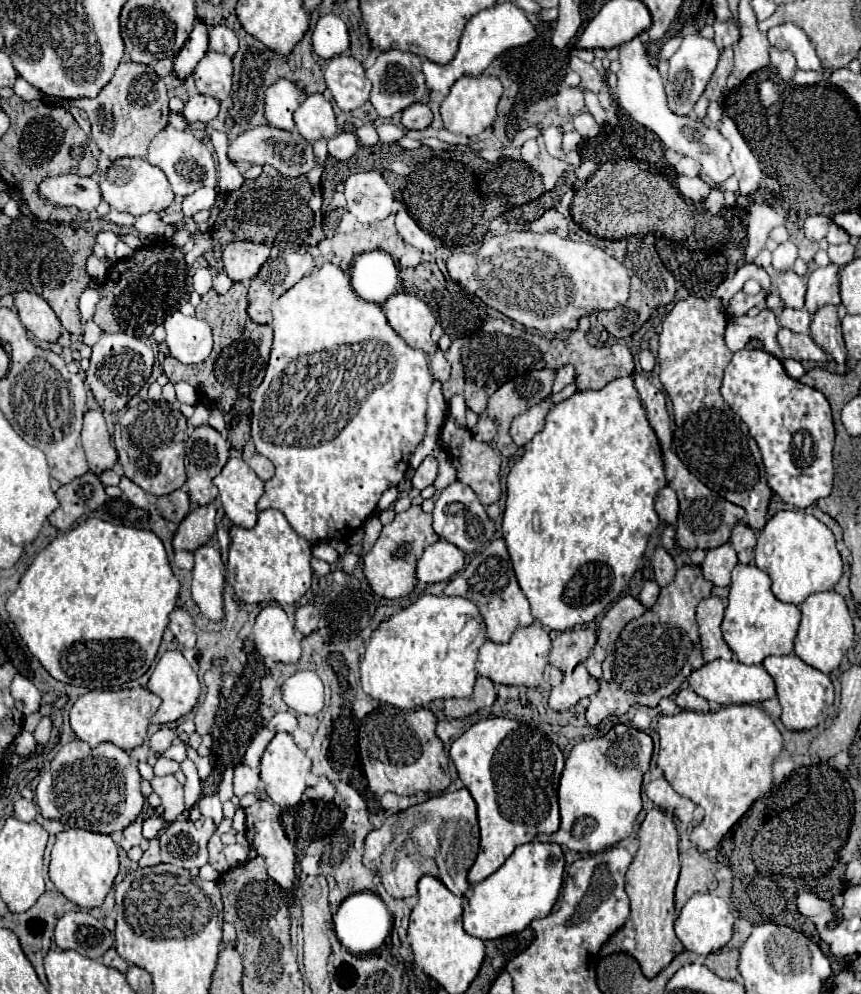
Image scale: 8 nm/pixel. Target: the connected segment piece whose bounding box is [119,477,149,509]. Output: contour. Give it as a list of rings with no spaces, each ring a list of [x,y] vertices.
[[[121,477],[119,487],[121,487],[121,491],[127,495],[127,499],[129,499],[129,503],[131,503],[133,507],[137,507],[137,509],[147,509],[147,507],[149,507],[149,499],[147,499],[145,491],[143,491],[139,485],[135,485],[135,483],[129,481],[127,477]]]

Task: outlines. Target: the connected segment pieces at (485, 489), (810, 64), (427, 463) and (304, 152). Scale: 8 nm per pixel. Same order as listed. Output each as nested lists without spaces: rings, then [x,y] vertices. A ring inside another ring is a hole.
[[[449,417],[443,425],[441,431],[441,441],[445,445],[445,449],[451,453],[453,459],[453,467],[457,469],[457,481],[469,485],[479,501],[487,507],[491,503],[497,503],[501,497],[501,481],[499,481],[499,463],[501,463],[501,455],[497,449],[493,449],[489,443],[479,443],[473,439],[473,435],[467,429],[461,429],[453,423],[453,419]]]
[[[783,23],[783,25],[777,25],[777,27],[769,29],[767,37],[769,37],[769,43],[773,47],[791,51],[797,57],[797,67],[799,69],[805,69],[805,71],[809,71],[809,69],[819,71],[821,69],[821,61],[815,55],[815,47],[807,39],[805,31],[795,27],[793,23]]]
[[[427,457],[427,459],[423,459],[423,463],[417,467],[417,471],[415,471],[415,475],[413,475],[413,487],[415,489],[425,489],[427,485],[431,485],[433,481],[435,481],[435,477],[437,477],[437,461],[433,459],[433,457]]]
[[[255,127],[243,135],[239,135],[231,145],[229,145],[229,159],[235,161],[247,161],[247,163],[257,163],[257,165],[271,165],[275,167],[281,175],[285,177],[303,177],[315,167],[323,167],[315,153],[313,145],[305,141],[297,131],[283,131],[275,127]]]

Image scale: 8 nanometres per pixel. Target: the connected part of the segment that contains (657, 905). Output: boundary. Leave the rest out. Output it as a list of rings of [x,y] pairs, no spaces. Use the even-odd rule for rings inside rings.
[[[651,809],[647,811],[641,827],[639,827],[639,851],[629,865],[625,891],[631,901],[631,915],[627,923],[601,947],[601,957],[607,957],[615,951],[623,951],[623,939],[635,939],[637,947],[633,957],[639,961],[645,977],[655,977],[663,967],[667,967],[675,955],[683,951],[681,941],[673,931],[673,923],[677,919],[677,911],[673,905],[673,891],[677,883],[681,861],[679,859],[677,829],[671,815]]]

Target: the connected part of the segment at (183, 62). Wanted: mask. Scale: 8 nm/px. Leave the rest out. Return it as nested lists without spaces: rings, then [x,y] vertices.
[[[197,21],[189,35],[189,41],[183,45],[183,49],[177,53],[177,57],[173,61],[173,73],[177,79],[187,79],[193,73],[195,65],[205,57],[207,33],[209,33],[209,27],[201,21]]]

